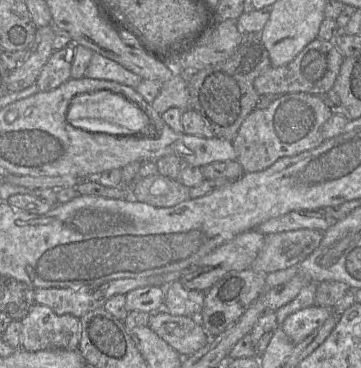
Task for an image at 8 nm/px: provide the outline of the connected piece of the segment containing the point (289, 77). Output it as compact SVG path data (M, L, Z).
M316 38L288 64L281 67L270 67L254 80L254 88L260 96L289 93L308 93L324 96L335 84L344 57L337 50L333 41Z

